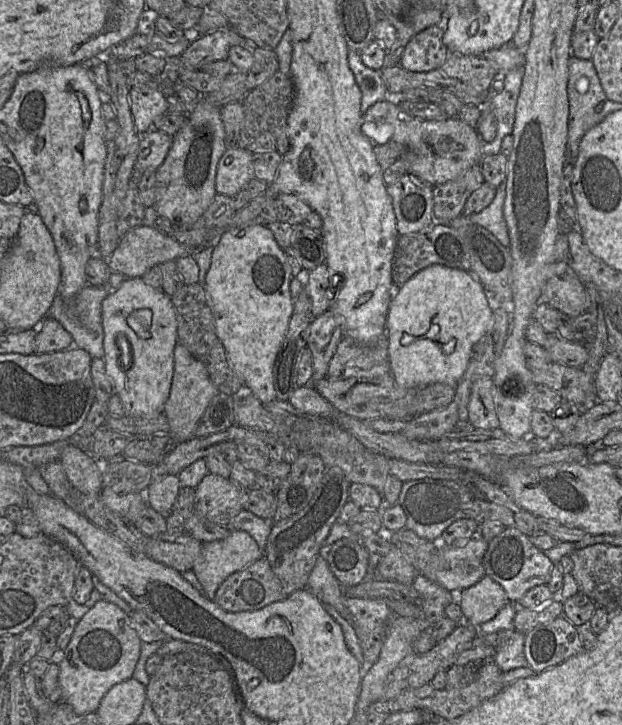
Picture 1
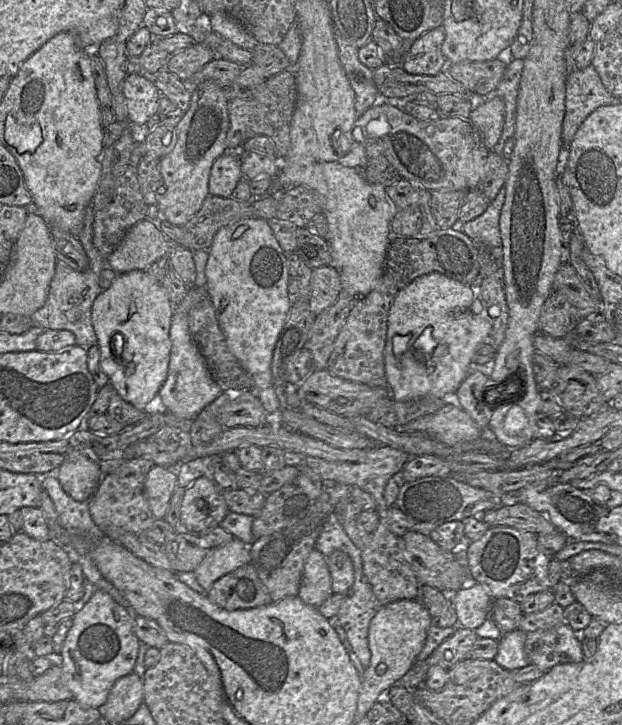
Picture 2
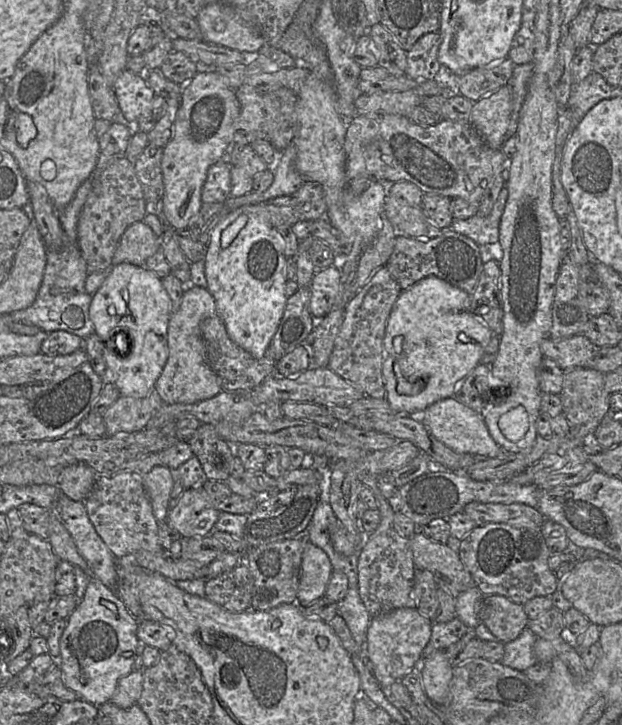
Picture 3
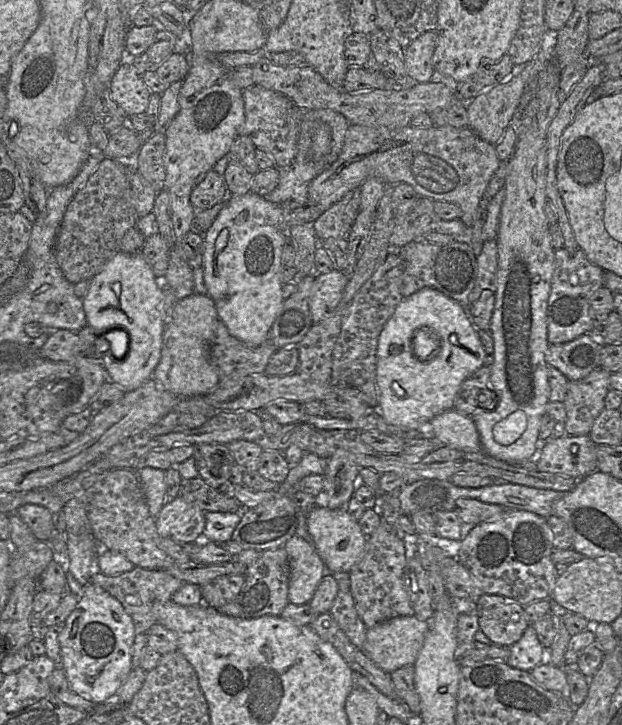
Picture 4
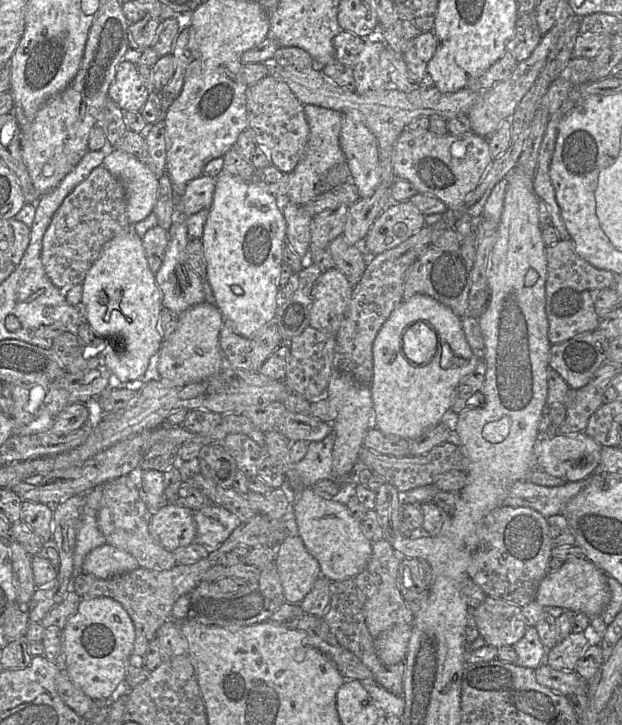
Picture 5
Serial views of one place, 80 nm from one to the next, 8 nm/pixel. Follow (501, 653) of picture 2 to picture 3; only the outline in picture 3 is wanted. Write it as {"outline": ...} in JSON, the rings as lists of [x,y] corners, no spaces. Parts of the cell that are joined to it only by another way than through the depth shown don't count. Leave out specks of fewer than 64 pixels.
{"outline":[[[526,627],[513,641],[504,644],[504,655],[501,663],[510,668],[524,671],[536,664],[534,644],[537,636]]]}

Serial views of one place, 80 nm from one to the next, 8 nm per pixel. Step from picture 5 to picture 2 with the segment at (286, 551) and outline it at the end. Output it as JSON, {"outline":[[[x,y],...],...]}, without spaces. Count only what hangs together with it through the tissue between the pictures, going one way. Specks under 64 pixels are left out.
{"outline":[[[314,549],[304,565],[298,597],[307,605],[319,607],[333,595],[327,558]]]}

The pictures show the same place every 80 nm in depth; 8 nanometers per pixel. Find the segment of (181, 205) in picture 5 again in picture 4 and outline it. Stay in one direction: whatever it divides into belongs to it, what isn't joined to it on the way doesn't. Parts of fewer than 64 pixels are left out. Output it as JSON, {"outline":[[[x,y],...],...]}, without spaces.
{"outline":[[[211,169],[192,190],[190,202],[197,211],[202,211],[225,201],[228,195],[224,176]]]}

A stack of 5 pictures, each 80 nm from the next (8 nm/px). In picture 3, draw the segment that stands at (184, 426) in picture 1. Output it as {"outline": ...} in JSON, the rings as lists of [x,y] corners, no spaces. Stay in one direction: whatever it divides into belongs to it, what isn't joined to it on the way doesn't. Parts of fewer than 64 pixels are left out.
{"outline":[[[186,285],[179,309],[171,315],[167,330],[168,358],[155,389],[164,404],[192,404],[210,399],[222,391],[212,370],[201,335],[201,322],[216,314],[215,301],[207,288]]]}

